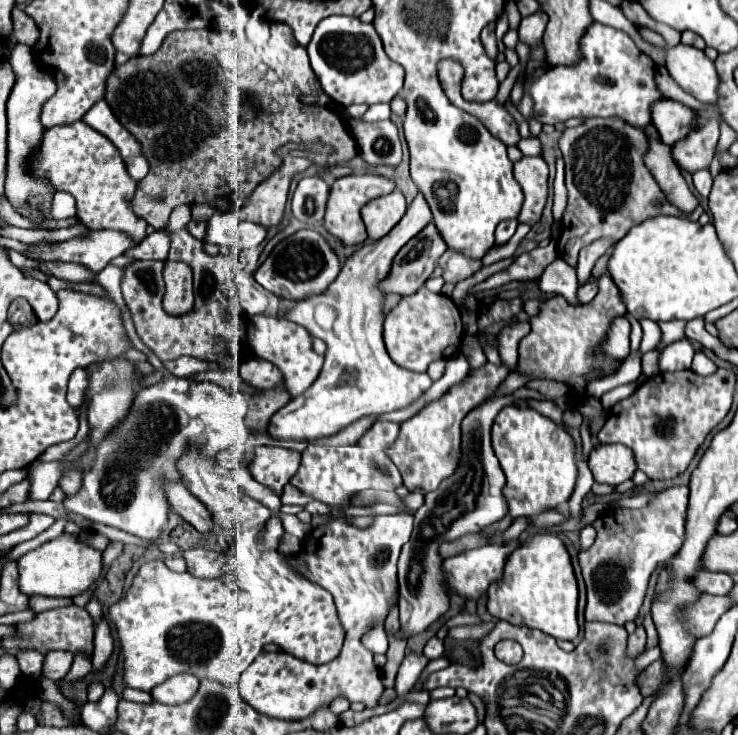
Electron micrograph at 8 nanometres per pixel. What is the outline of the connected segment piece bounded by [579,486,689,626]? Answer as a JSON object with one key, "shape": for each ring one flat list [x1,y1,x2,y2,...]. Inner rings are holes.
{"shape":[[671,486,659,492,645,508,607,510,595,520,597,540,589,550,579,554,587,586,585,620,599,620,617,626,625,626,629,620,635,622,653,570,661,562,667,562,667,558,675,556,683,544,687,498,687,486]]}

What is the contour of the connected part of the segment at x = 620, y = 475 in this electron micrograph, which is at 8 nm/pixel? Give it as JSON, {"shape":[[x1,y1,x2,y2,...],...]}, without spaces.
{"shape":[[599,444,589,456,589,468,597,482,617,486,633,478,637,462,633,452,623,444]]}

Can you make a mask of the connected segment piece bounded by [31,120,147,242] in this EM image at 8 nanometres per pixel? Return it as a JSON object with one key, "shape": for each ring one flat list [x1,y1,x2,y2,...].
{"shape":[[83,120,45,130,41,152,33,156,31,168,37,174,51,178,55,190,65,190,75,196,77,216,87,228,123,230,129,232,129,236,133,236,137,242,145,238,147,222,135,216,131,206,139,180,133,180,129,176,117,146]]}

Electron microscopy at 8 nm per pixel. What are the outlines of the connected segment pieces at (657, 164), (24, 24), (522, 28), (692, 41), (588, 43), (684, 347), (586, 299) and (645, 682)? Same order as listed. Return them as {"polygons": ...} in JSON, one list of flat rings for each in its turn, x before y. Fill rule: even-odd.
{"polygons":[[[649,140,649,150,645,154,645,164,651,168,651,174,665,190,671,204,681,208,683,212,693,212,699,204,693,192,689,190,685,178,681,176,677,164,671,158,671,150,663,142]],[[17,6,12,9,13,37,20,44,33,47,39,37,39,29,34,20]],[[535,12,527,18,523,18,519,24,519,38,529,46,537,44,545,32,547,20,549,20,549,16,545,12]],[[691,31,685,32,685,34,682,33,681,42,700,50,704,50,706,48,706,43,703,42,703,38,697,34,693,34]],[[593,22,581,36,581,56,571,66,549,66,535,80,523,80,523,90,533,98,533,118,541,124,557,124,569,118,617,116,635,128,651,124,651,106,665,96,655,82,655,64,639,52,621,30]],[[687,338,677,340,677,342,669,344,669,346,661,352,659,370,661,370,661,372,675,372,675,370,691,368,693,354,695,354,695,348,693,348,693,344,691,344]],[[593,280,593,282,587,282,585,286,581,286,581,288,577,290,577,296,579,296,579,300,581,300,583,304,589,304,589,302,595,298,597,292,599,292,599,286,597,286,597,282]],[[661,660,649,664,637,678,637,686,643,696,651,696,661,686,661,682,663,682,663,662]]]}

